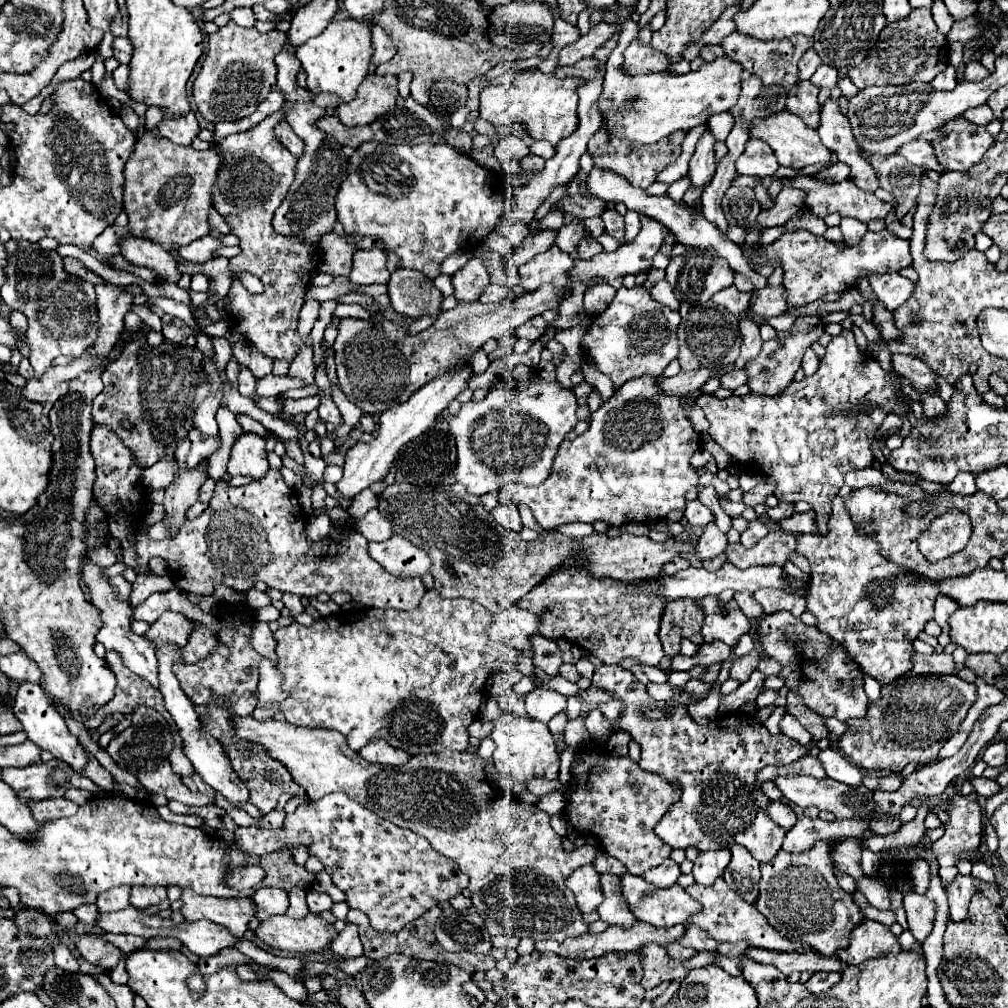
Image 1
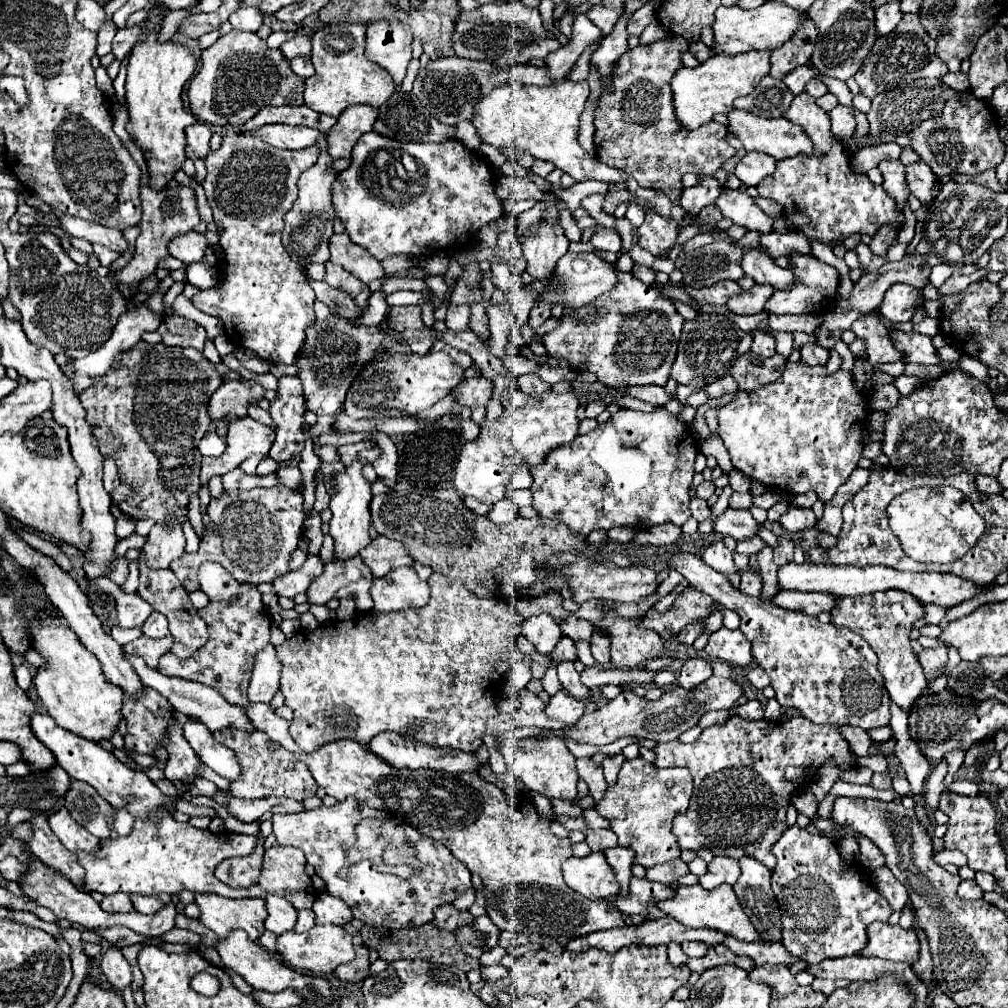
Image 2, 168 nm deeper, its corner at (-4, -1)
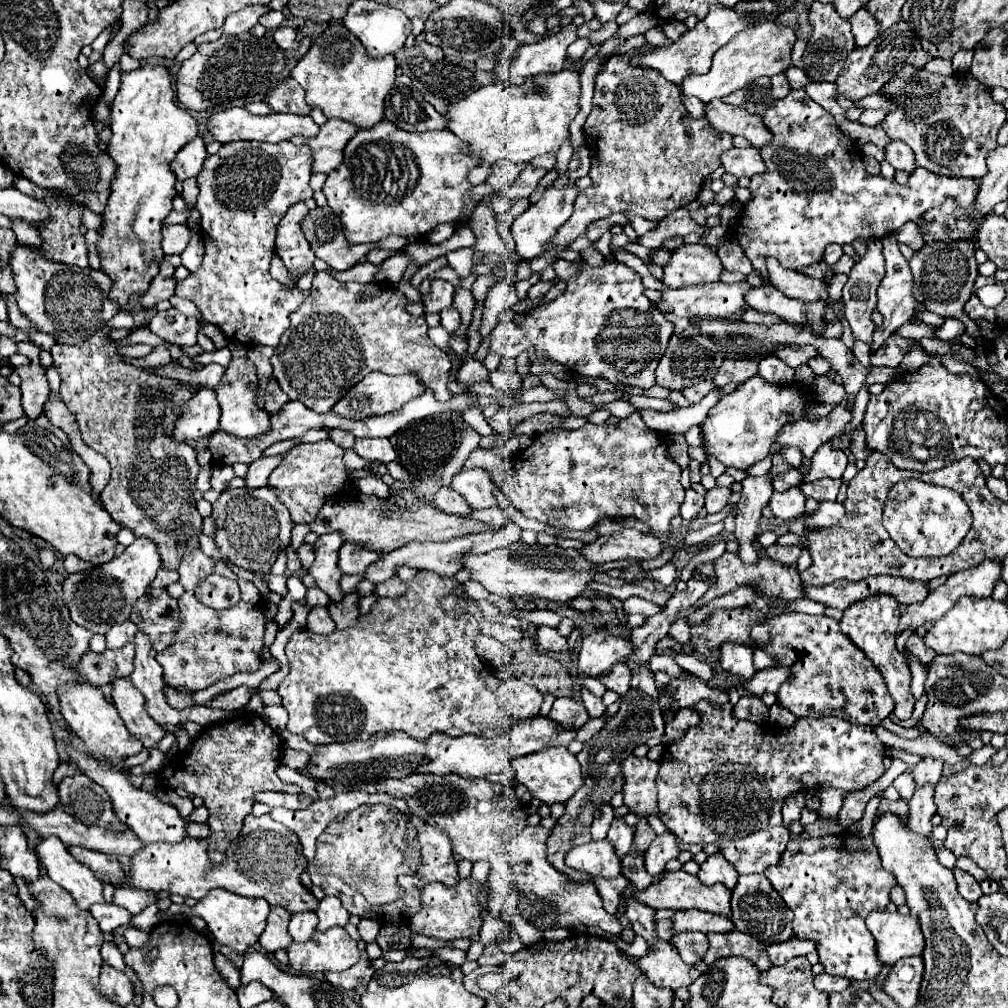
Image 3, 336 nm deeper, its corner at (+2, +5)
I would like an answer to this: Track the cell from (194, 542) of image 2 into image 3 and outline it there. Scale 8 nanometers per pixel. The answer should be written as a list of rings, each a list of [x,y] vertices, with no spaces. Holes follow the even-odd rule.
[[[160,568],[157,571],[156,579],[151,583],[153,587],[158,589],[167,588],[168,585],[179,581],[179,574],[177,570],[170,570],[166,568]]]

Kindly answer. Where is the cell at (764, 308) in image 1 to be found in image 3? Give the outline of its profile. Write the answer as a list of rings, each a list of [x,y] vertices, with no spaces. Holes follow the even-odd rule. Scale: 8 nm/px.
[[[748,281],[740,283],[708,283],[700,287],[664,289],[660,311],[672,311],[680,317],[692,315],[720,315],[728,319],[738,319],[744,311],[744,293],[752,289]]]

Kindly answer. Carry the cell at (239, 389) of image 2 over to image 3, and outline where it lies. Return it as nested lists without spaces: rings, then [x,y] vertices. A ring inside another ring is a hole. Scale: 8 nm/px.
[[[202,387],[184,407],[184,413],[176,421],[176,429],[172,431],[172,437],[176,441],[196,441],[208,433],[214,433],[218,429],[220,419],[220,407],[216,401],[216,393],[212,389]]]

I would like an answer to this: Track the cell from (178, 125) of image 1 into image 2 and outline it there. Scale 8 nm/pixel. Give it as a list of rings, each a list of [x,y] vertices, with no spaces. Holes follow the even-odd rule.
[[[196,123],[192,127],[186,129],[186,139],[188,139],[188,149],[186,149],[186,155],[188,159],[196,161],[196,159],[204,159],[210,151],[210,129],[202,123]]]

